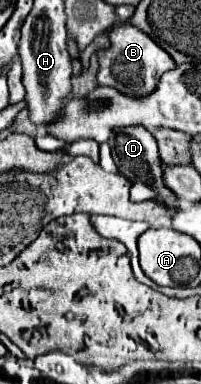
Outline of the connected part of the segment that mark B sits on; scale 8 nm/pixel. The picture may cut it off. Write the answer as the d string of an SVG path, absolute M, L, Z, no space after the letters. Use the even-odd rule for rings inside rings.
M121 22L121 24L115 24L113 28L109 28L107 32L109 32L111 46L105 50L97 50L97 58L99 58L97 84L117 88L123 94L145 96L155 88L159 76L165 70L175 68L173 58L161 46L157 46L157 42L153 42L153 38L149 38L149 34L137 30L137 26L129 26L127 22Z

